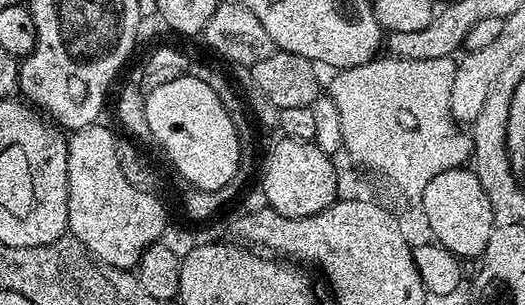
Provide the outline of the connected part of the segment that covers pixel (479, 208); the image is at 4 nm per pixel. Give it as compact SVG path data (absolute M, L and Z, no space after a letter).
M461 168L438 172L438 176L426 184L418 202L424 205L424 218L432 229L431 237L439 245L461 260L479 259L483 255L486 244L490 244L492 209L490 200L486 200L486 192L482 192L482 184L478 184L475 170Z

